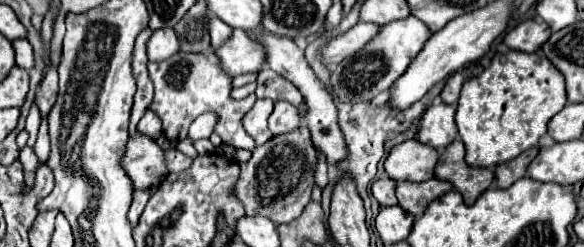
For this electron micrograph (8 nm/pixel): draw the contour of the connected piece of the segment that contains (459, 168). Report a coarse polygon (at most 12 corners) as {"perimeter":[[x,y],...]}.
{"perimeter":[[460,138],[442,152],[436,176],[452,182],[466,204],[494,182],[490,168],[464,162]]}

